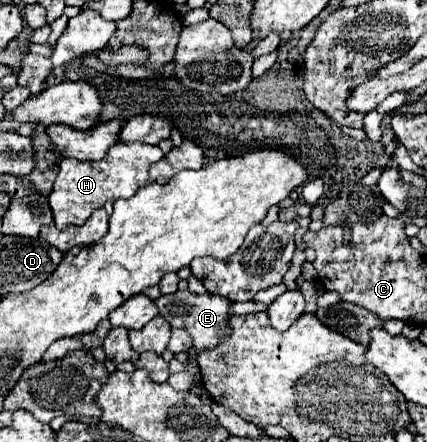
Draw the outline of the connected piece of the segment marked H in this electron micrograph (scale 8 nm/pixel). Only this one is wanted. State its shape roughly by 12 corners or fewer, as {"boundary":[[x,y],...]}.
{"boundary":[[115,144],[95,162],[61,160],[55,226],[81,226],[107,200],[151,184],[159,146]]}

